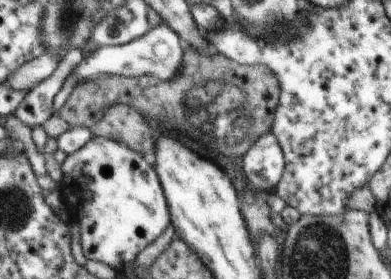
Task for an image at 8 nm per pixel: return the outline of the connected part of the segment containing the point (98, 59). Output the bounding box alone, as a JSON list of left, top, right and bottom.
[71,21,183,82]

